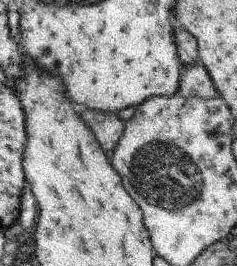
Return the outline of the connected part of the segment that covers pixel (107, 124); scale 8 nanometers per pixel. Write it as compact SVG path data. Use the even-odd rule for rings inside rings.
M86 110L82 114L82 120L94 132L96 140L100 142L104 150L112 150L114 146L117 146L125 128L125 121L116 114L98 112L98 110Z

